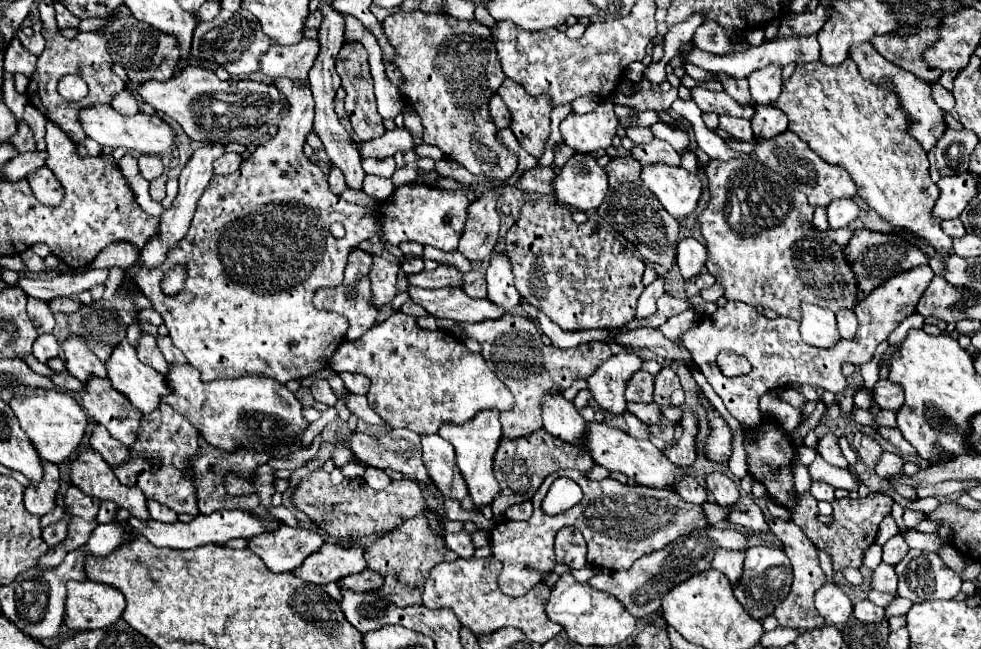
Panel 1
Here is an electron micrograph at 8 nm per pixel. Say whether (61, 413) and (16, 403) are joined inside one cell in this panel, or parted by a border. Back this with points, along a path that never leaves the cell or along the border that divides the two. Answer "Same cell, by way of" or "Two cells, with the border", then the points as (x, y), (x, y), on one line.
Same cell, by way of (48, 410)

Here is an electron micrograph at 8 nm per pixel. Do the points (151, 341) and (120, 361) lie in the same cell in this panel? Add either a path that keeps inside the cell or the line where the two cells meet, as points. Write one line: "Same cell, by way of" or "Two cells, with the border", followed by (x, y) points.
Two cells, with the border (136, 349), (137, 356), (141, 362), (154, 368), (154, 371), (166, 375)

